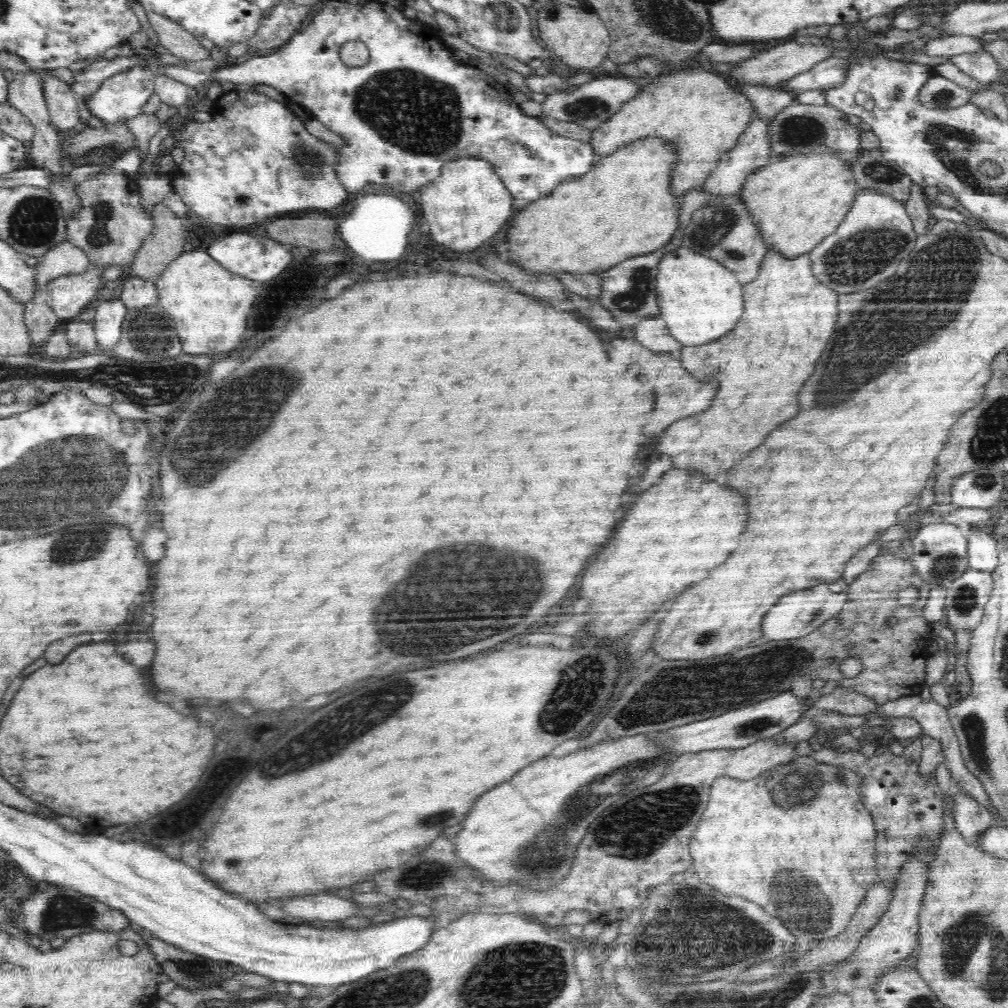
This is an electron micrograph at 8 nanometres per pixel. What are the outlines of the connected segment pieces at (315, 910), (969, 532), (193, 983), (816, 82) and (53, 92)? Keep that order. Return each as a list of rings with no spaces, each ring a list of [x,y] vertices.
[[[318,893],[312,896],[292,896],[284,900],[276,900],[284,912],[292,917],[306,921],[321,920],[322,922],[346,920],[358,916],[364,904],[356,904],[352,899],[334,896],[329,893]]]
[[[965,526],[965,535],[969,568],[992,572],[998,562],[999,550],[996,550],[996,537],[978,527],[969,526]]]
[[[148,932],[144,933],[142,937],[148,948],[150,948],[150,951],[152,951],[152,955],[156,957],[159,967],[170,979],[176,982],[178,987],[184,990],[198,991],[199,988],[209,989],[215,986],[218,987],[220,982],[224,982],[224,980],[228,980],[232,976],[238,976],[242,972],[242,969],[234,963],[213,960],[212,958],[206,958],[192,952],[180,950],[177,946],[159,939]]]
[[[828,57],[817,62],[810,70],[779,82],[779,87],[797,93],[803,90],[826,90],[845,81],[849,59]]]
[[[43,75],[41,83],[51,124],[59,131],[72,132],[82,122],[81,100],[74,97],[68,83],[53,75]]]

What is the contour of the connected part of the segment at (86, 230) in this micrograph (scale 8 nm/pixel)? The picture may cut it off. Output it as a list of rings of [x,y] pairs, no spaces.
[[[108,167],[88,180],[79,182],[76,193],[80,199],[80,210],[67,216],[66,241],[80,247],[88,255],[89,263],[104,268],[118,265],[122,267],[122,277],[127,276],[135,254],[153,229],[151,212],[143,210],[136,182],[124,171]]]

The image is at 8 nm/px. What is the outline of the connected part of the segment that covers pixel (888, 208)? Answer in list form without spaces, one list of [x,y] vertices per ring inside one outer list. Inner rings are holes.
[[[860,189],[850,212],[838,230],[824,238],[809,253],[816,278],[839,294],[866,290],[890,278],[900,260],[914,250],[917,234],[906,213],[905,202],[872,189]]]

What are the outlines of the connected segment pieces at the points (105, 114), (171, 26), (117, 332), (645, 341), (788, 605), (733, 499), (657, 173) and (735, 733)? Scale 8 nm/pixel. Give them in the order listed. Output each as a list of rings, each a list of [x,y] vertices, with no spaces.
[[[134,66],[116,73],[114,76],[104,80],[96,94],[92,94],[90,98],[84,100],[85,109],[88,109],[89,115],[98,117],[104,123],[121,124],[142,113],[140,109],[148,102],[148,98],[155,93],[156,77],[157,74],[147,66]]]
[[[146,12],[146,18],[158,37],[160,49],[189,61],[210,58],[210,50],[204,48],[194,35],[176,21],[154,12]]]
[[[120,299],[98,301],[94,304],[94,308],[97,352],[111,354],[122,338],[122,323],[129,310]]]
[[[650,316],[634,325],[638,343],[652,352],[664,352],[677,355],[683,345],[670,335],[661,316]]]
[[[822,582],[822,584],[814,586],[812,590],[794,592],[792,596],[788,594],[788,596],[784,596],[784,600],[780,600],[772,608],[772,612],[768,612],[768,616],[764,616],[764,620],[762,620],[764,638],[779,641],[806,636],[843,611],[847,600],[848,585],[845,582],[830,582],[830,584]]]
[[[672,469],[656,486],[648,488],[624,516],[624,522],[618,524],[614,538],[602,548],[602,556],[596,556],[586,568],[588,572],[584,572],[580,582],[580,598],[590,600],[588,612],[592,614],[592,620],[586,628],[600,644],[608,644],[636,628],[642,620],[660,610],[664,602],[678,596],[686,584],[702,580],[710,568],[722,564],[728,554],[738,548],[738,536],[744,532],[748,518],[746,498],[692,472]]]
[[[643,138],[632,142],[631,144],[620,147],[612,154],[597,159],[590,172],[566,180],[560,183],[548,196],[544,196],[527,204],[521,210],[516,211],[512,217],[512,226],[507,225],[508,258],[516,264],[520,264],[526,272],[530,274],[592,274],[602,272],[624,262],[627,258],[632,258],[641,254],[651,253],[664,246],[669,240],[672,240],[674,233],[679,227],[679,208],[674,205],[674,198],[670,190],[671,172],[677,161],[677,150],[660,138]]]
[[[788,690],[778,696],[768,697],[756,704],[744,705],[720,716],[660,731],[654,741],[656,745],[676,756],[712,749],[744,748],[759,740],[778,737],[783,730],[799,721],[804,708],[804,698],[796,697],[792,690]]]

